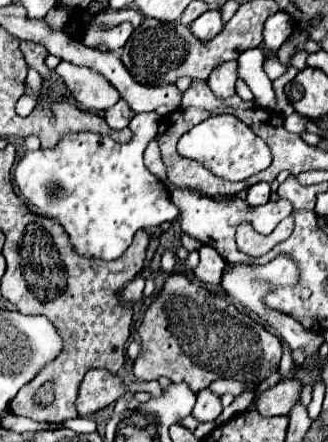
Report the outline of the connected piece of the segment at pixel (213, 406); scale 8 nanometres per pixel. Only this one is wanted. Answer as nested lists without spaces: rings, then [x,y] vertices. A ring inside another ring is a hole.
[[[202,389],[196,393],[196,407],[192,415],[198,421],[214,421],[220,413],[222,413],[222,403],[216,393],[212,393],[210,389]]]

